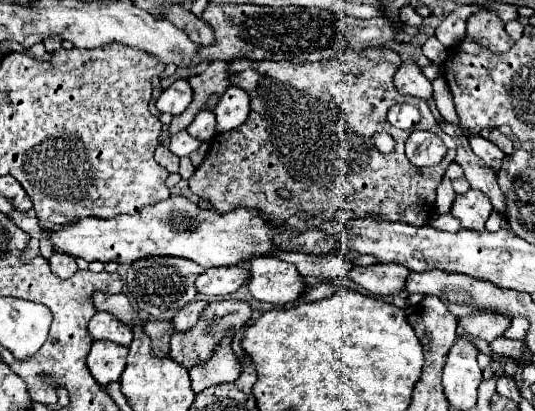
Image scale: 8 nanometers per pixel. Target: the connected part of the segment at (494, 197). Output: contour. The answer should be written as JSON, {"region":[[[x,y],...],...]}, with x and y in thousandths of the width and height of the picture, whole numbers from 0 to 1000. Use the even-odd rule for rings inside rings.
{"region":[[[824,299],[824,314],[843,328],[854,348],[854,382],[850,392],[865,406],[869,416],[869,436],[877,440],[877,450],[884,460],[903,465],[921,499],[921,513],[929,513],[940,533],[948,533],[948,499],[944,499],[944,479],[929,450],[929,426],[921,421],[921,411],[914,411],[877,358],[873,333],[865,328],[865,319],[843,299]]]}

